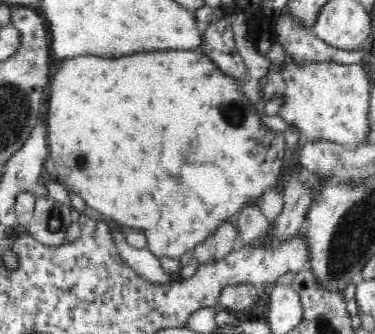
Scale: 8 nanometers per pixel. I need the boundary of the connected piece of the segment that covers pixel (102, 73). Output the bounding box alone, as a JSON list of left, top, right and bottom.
[45,49,285,260]

